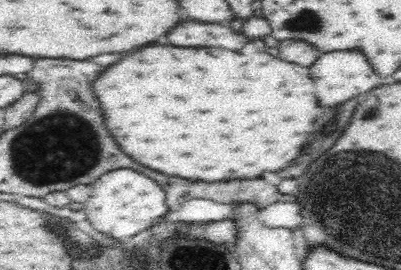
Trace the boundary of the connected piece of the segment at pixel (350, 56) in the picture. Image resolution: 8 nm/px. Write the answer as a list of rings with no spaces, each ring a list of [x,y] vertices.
[[[352,47],[349,49],[336,49],[323,53],[313,65],[315,75],[319,77],[319,95],[323,97],[323,105],[335,105],[339,101],[345,101],[353,95],[367,93],[379,85],[385,83],[385,75],[381,75],[375,68],[375,64],[365,55],[365,50],[361,47]]]

